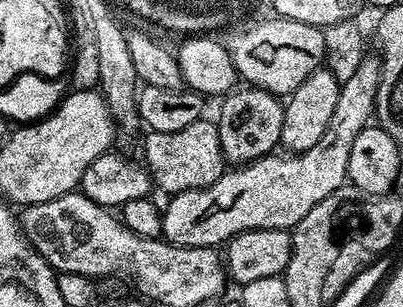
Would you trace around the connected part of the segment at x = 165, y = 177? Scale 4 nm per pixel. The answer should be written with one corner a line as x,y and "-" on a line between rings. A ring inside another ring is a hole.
213,119
197,120
192,122
192,126
184,126
184,130
147,131
145,135
146,141
142,144
146,151
144,163
150,170
151,181
157,187
159,184
166,194
207,188
227,171
228,165
220,150
218,125

